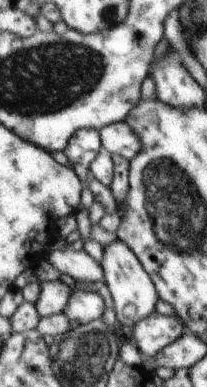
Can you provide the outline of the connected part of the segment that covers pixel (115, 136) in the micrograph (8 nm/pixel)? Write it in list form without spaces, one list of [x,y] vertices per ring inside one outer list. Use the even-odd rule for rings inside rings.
[[[128,122],[114,123],[101,130],[103,145],[106,151],[114,155],[123,155],[127,159],[139,157],[143,151],[143,139]]]

